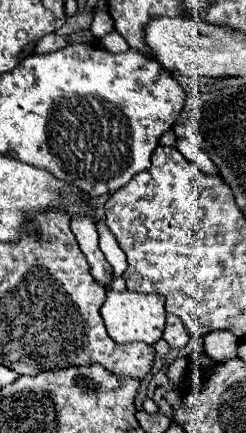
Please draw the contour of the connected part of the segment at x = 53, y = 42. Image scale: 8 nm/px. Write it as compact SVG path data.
M48 34L44 38L40 38L36 42L36 48L34 48L34 54L46 54L46 52L56 52L60 48L64 48L68 44L68 38L66 36L58 36L58 34Z

